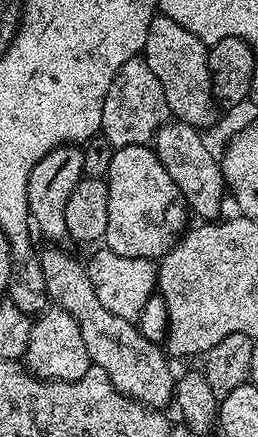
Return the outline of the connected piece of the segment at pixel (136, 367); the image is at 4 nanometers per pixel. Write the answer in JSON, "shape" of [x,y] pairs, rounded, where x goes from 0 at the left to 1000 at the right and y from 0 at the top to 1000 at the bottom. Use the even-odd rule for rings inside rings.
{"shape":[[[182,563],[182,570],[151,577],[151,606],[159,627],[174,627],[194,693],[291,723],[298,746],[314,746],[314,769],[329,773],[329,796],[345,801],[357,835],[399,842],[407,856],[422,856],[446,895],[504,906],[574,934],[643,936],[643,924],[659,927],[678,904],[686,860],[663,854],[647,835],[651,817],[636,799],[605,780],[562,773],[512,735],[453,728],[438,709],[407,709],[376,682],[376,664],[360,664],[360,645],[345,645],[326,597],[229,568],[240,565]]]}

